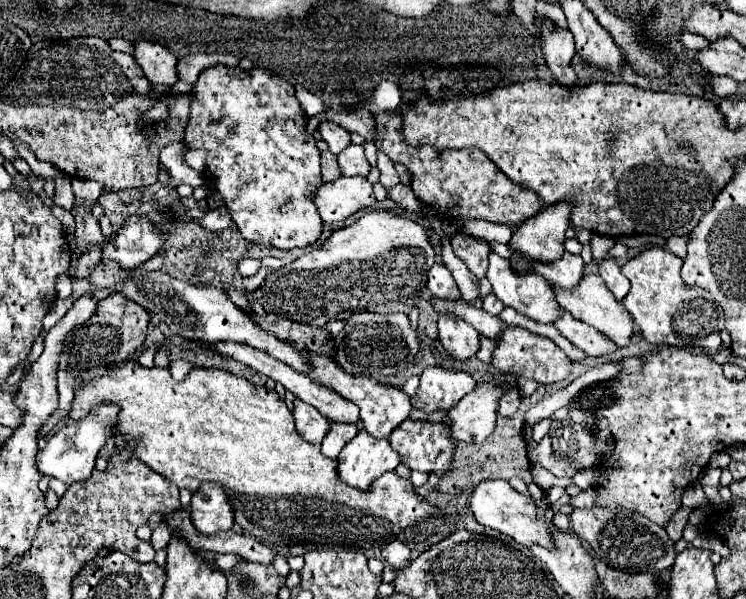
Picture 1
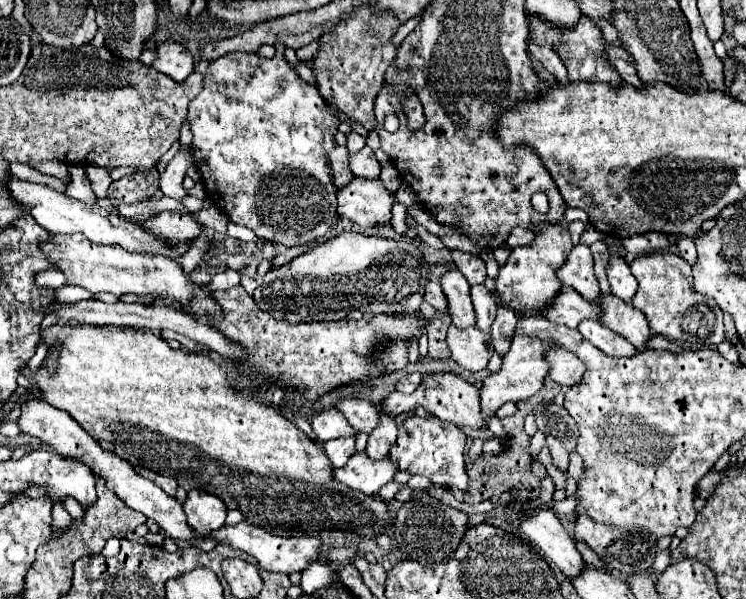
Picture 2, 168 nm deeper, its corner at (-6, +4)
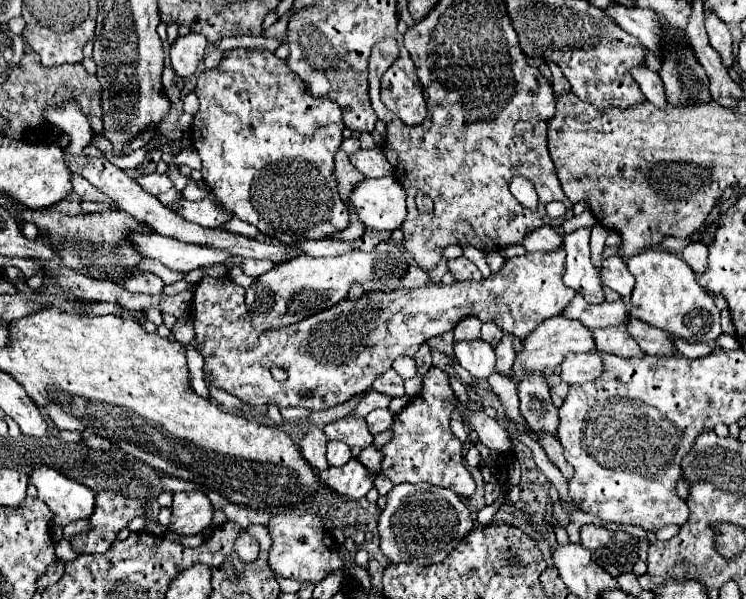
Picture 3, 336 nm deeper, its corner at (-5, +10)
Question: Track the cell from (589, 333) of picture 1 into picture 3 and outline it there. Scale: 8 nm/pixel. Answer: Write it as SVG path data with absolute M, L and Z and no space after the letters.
M624 325L594 329L592 333L596 339L596 349L600 353L610 353L610 355L618 355L618 357L644 357L644 351L626 333Z

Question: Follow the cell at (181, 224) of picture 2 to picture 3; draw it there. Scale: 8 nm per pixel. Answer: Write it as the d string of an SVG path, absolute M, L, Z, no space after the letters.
M204 197L200 201L182 199L176 203L176 213L202 227L222 227L232 219L232 215L210 197Z

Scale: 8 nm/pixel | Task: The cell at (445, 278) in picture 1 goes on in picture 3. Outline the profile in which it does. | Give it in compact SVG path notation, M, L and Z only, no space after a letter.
M464 317L454 329L454 339L456 341L480 339L480 325L482 325L482 321L478 317Z

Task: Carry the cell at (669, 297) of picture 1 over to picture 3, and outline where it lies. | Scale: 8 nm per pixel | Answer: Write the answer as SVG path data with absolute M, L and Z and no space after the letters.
M648 249L640 255L630 257L626 265L636 277L636 285L630 297L632 317L686 341L712 343L722 335L720 311L716 309L708 293L704 293L704 289L698 285L694 271L686 261L682 261L682 257L662 249Z

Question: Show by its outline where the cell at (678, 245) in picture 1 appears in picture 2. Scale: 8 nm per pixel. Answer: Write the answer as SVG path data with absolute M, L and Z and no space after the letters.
M681 235L679 241L677 241L677 251L679 251L679 255L681 255L687 263L691 263L691 265L695 263L697 251L695 251L695 245L693 245L693 239L691 239L691 237Z

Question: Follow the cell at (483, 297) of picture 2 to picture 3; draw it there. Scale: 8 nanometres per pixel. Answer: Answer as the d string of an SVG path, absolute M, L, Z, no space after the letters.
M484 323L482 325L482 339L486 343L490 343L492 347L496 347L496 341L500 341L500 337L504 337L504 333L494 323Z

